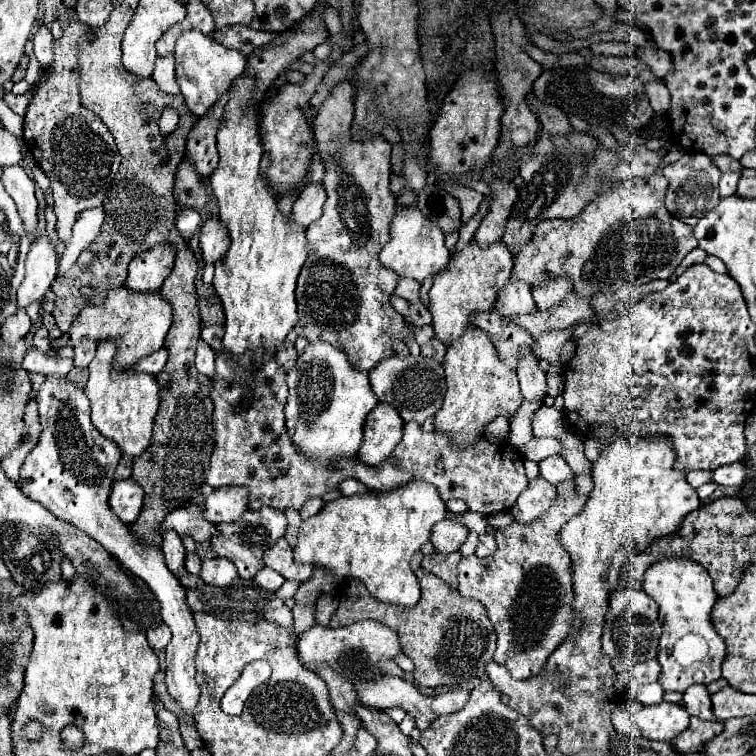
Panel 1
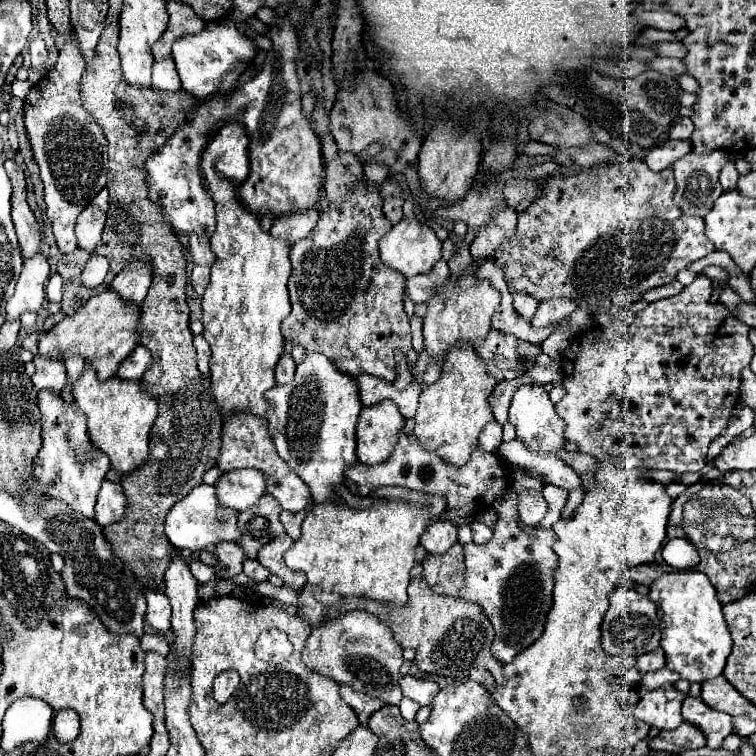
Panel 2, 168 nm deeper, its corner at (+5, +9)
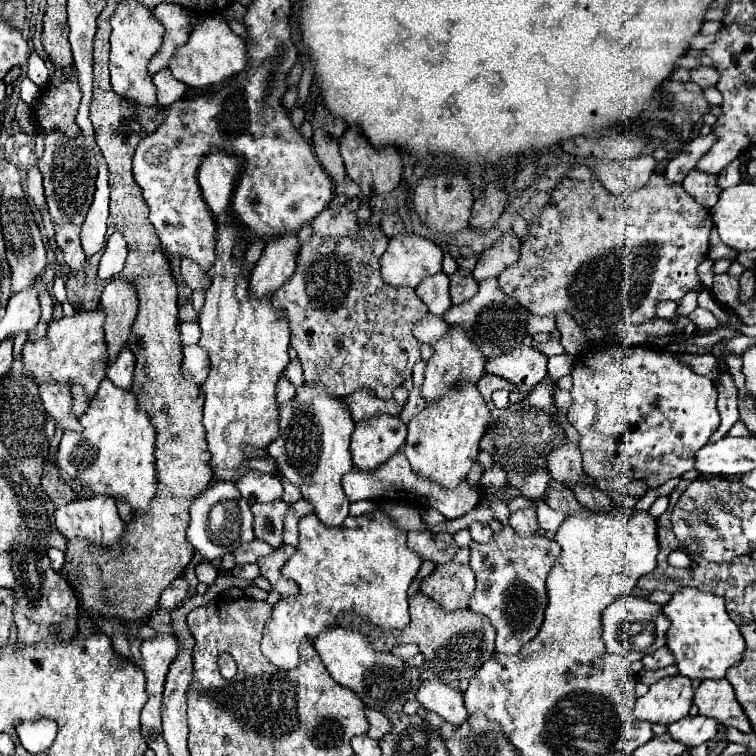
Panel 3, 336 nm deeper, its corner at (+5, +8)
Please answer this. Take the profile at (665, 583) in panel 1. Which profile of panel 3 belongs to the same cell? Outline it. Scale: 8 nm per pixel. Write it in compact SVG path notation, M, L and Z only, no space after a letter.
M681 587L673 599L663 607L671 621L667 633L667 647L675 653L677 669L689 679L723 679L727 669L743 659L745 639L739 625L731 621L721 597L703 593L693 587Z

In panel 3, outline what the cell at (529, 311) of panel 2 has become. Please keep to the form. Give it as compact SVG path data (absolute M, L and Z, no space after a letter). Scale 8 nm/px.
M539 315L529 317L527 333L531 337L537 333L553 333L553 329L555 329L555 317L539 317Z

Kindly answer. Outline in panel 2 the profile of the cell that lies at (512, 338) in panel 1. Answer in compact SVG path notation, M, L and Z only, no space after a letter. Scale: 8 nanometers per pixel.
M493 328L487 338L479 342L479 354L487 362L487 372L499 380L513 380L519 374L521 362L527 360L533 364L539 352L539 344L523 342L513 334L499 334Z

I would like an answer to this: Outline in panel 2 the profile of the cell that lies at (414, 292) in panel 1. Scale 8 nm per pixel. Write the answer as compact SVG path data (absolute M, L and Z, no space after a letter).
M439 260L429 274L409 278L409 280L405 282L405 294L407 294L415 304L419 304L419 302L425 304L425 302L435 294L437 286L445 282L445 278L447 278L449 274L451 274L451 272L449 272L449 268L447 268L447 262L445 262L445 260Z

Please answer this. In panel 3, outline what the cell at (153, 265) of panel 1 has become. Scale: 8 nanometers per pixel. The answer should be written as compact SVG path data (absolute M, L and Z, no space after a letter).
M119 277L113 279L101 295L101 307L107 315L103 329L107 343L107 359L111 365L111 361L115 361L119 351L125 347L137 315L137 293L133 283Z

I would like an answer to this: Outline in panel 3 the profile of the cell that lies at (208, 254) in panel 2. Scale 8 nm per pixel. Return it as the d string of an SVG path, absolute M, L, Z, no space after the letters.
M187 259L181 261L181 275L183 275L183 279L191 291L197 291L197 289L205 291L209 287L207 273L203 273L203 269L193 261L187 261Z

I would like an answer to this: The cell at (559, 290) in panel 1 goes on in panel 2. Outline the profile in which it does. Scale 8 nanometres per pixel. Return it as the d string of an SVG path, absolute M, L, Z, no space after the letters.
M551 298L547 302L539 302L539 308L537 308L535 318L531 320L531 324L535 328L541 328L541 326L547 326L551 322L561 322L575 308L577 308L577 304L571 302L569 298Z

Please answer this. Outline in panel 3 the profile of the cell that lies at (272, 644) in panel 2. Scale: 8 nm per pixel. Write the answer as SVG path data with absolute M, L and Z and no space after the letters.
M371 511L359 517L347 517L341 527L325 527L317 515L307 515L299 521L299 545L293 557L285 563L283 575L299 585L299 595L291 599L277 601L271 611L271 619L265 623L261 653L281 669L295 669L299 665L299 645L313 641L323 629L335 627L337 617L345 611L355 611L357 615L369 619L371 625L379 629L403 629L409 623L407 611L407 589L415 579L421 557L407 547L405 531L397 529L393 521L381 513Z

